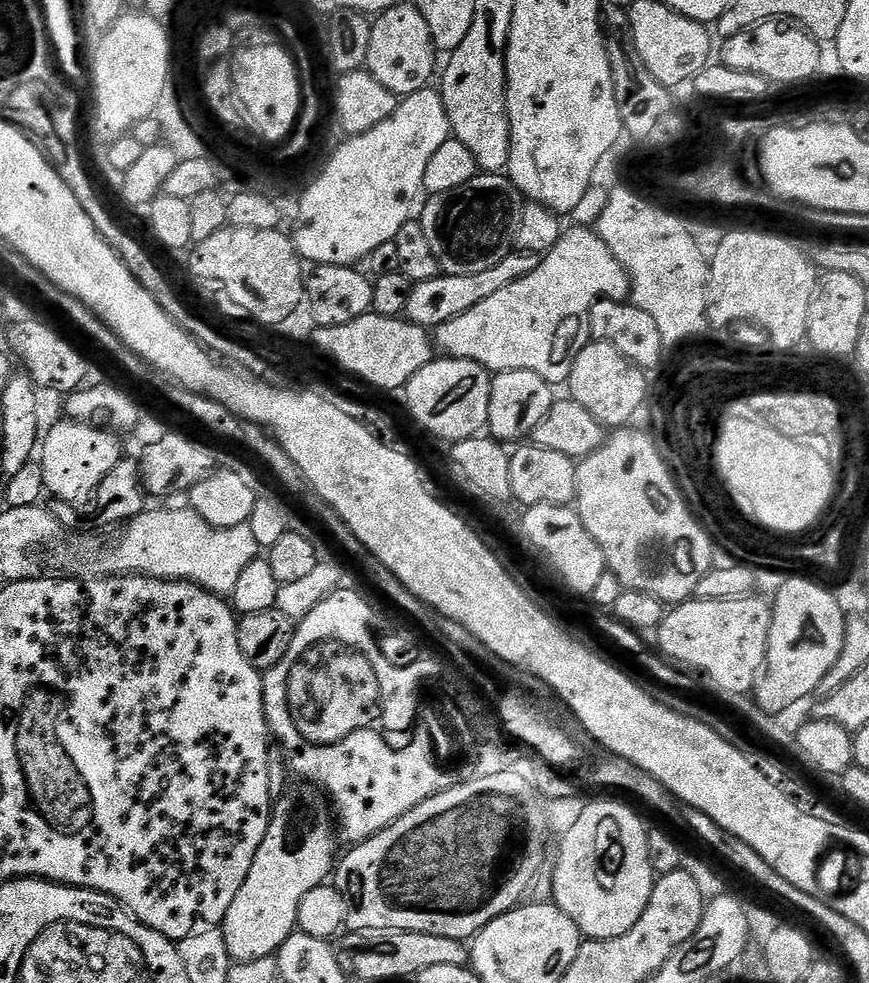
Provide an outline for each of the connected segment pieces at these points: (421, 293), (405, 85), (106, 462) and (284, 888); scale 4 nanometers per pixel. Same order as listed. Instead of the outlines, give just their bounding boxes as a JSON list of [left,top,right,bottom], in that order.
[[404,251,541,330],[366,2,438,97],[38,418,122,505],[222,791,338,961]]

